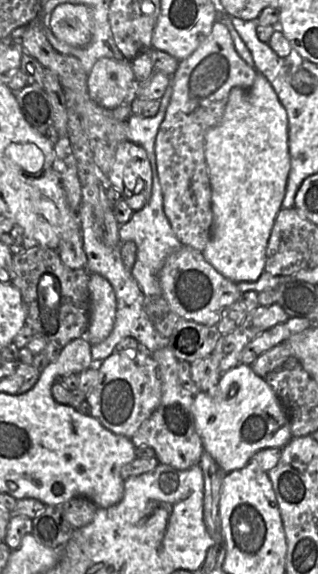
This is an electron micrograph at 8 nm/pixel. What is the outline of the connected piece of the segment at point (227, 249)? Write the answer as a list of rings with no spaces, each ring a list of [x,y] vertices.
[[[257,72],[248,90],[240,87],[231,90],[221,121],[205,134],[205,160],[211,183],[213,223],[210,240],[203,250],[204,258],[234,283],[255,281],[264,272],[268,240],[282,209],[290,172],[287,112],[264,75]]]

